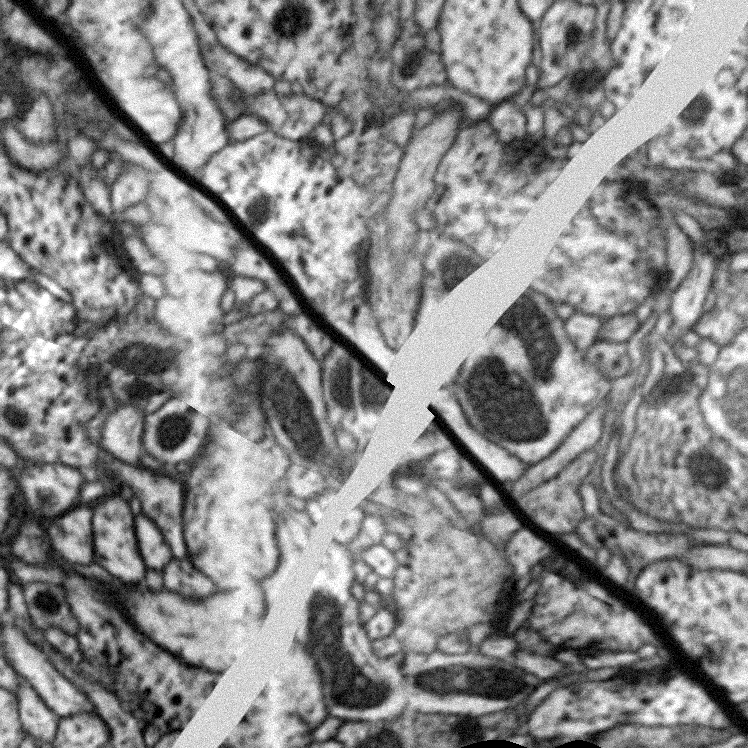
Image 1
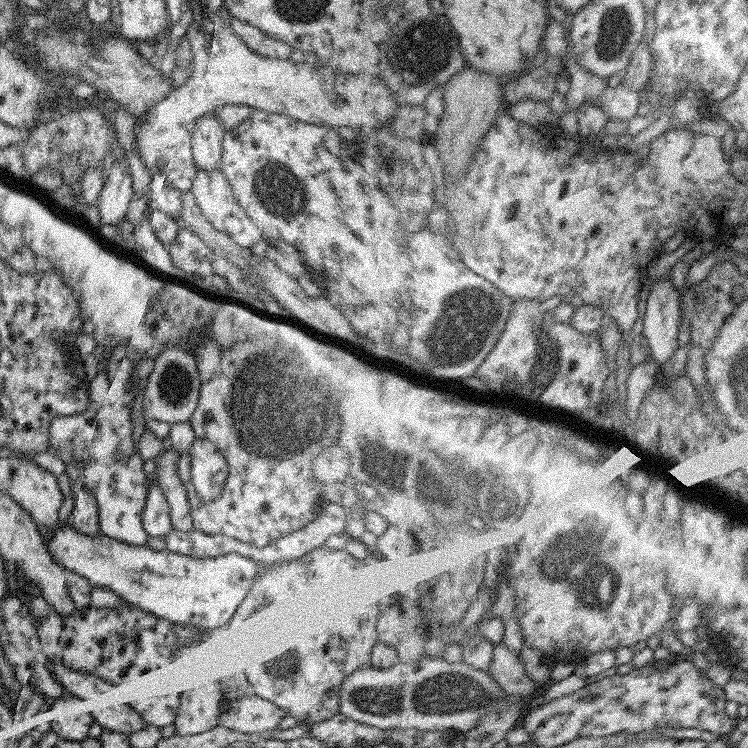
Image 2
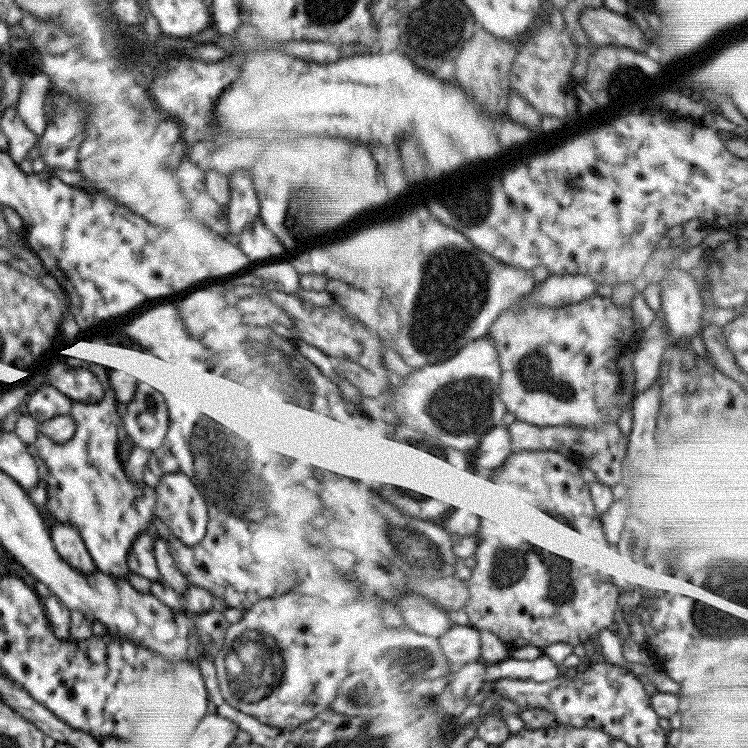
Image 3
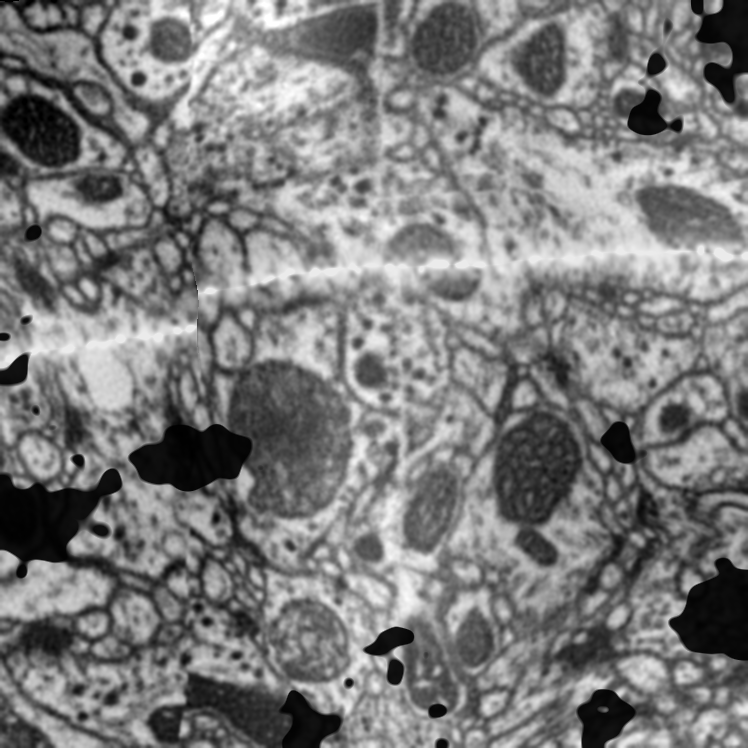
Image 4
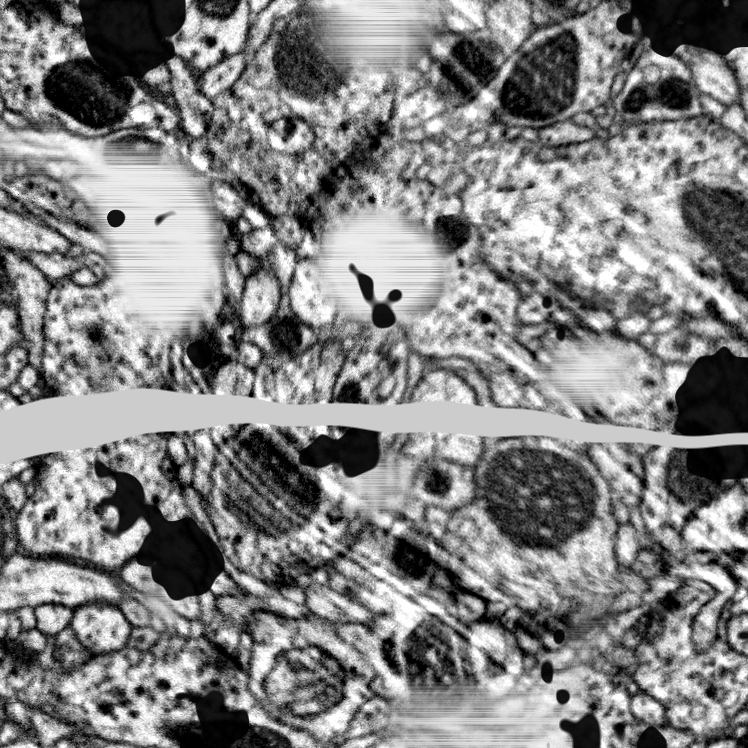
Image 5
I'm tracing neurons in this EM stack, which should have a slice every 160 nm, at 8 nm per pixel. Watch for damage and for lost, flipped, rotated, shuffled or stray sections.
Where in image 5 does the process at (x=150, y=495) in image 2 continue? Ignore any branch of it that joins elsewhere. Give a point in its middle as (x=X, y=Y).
(x=143, y=574)

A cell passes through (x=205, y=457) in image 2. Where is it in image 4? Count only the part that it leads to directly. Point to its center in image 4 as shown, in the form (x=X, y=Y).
(x=111, y=363)

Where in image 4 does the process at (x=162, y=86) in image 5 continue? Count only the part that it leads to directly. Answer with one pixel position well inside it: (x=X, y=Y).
(x=95, y=103)

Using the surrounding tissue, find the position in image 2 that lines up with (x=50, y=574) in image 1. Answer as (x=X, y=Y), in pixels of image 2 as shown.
(x=42, y=584)

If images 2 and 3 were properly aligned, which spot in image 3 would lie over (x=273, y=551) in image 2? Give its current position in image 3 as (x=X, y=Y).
(x=252, y=603)

